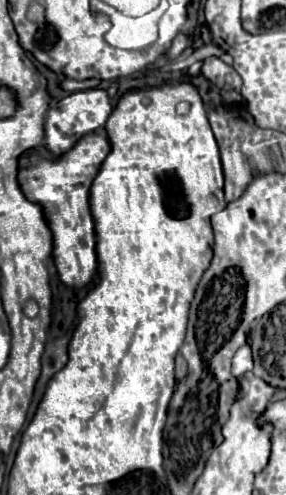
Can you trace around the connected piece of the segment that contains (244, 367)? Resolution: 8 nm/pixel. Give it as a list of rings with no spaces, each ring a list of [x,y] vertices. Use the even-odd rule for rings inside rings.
[[[244,344],[244,346],[234,354],[234,358],[232,358],[232,374],[234,374],[236,378],[240,378],[240,376],[244,376],[246,372],[250,372],[252,366],[254,366],[254,364],[252,364],[250,346]]]

